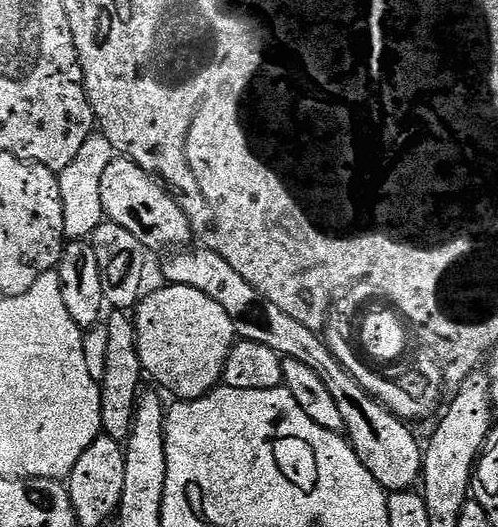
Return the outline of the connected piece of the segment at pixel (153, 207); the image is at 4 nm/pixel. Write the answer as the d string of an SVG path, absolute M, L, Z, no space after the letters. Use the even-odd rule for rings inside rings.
M125 158L111 162L100 181L100 199L109 223L124 226L128 234L136 234L143 249L178 250L191 243L190 223L182 207L159 181L136 166L136 162Z

